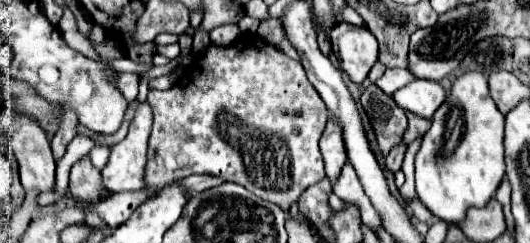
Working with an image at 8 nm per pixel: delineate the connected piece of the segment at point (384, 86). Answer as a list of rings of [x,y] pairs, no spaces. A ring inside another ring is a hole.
[[[393,68],[393,70],[387,70],[387,72],[383,74],[383,78],[379,78],[375,84],[377,84],[385,94],[391,96],[395,90],[407,86],[407,84],[413,82],[413,80],[415,80],[415,76],[413,76],[409,70],[405,70],[405,68]]]

